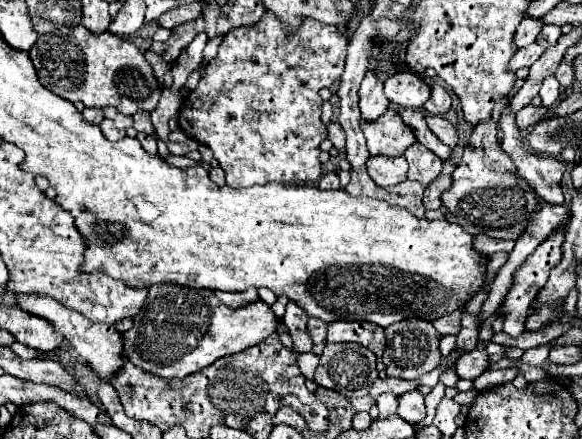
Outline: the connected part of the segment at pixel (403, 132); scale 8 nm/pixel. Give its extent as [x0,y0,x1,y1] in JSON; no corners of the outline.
[361,108,417,156]

